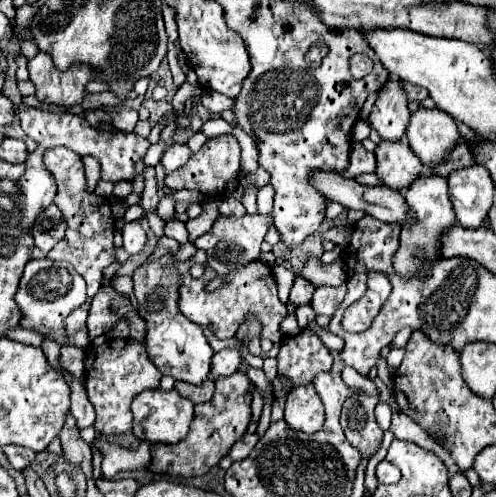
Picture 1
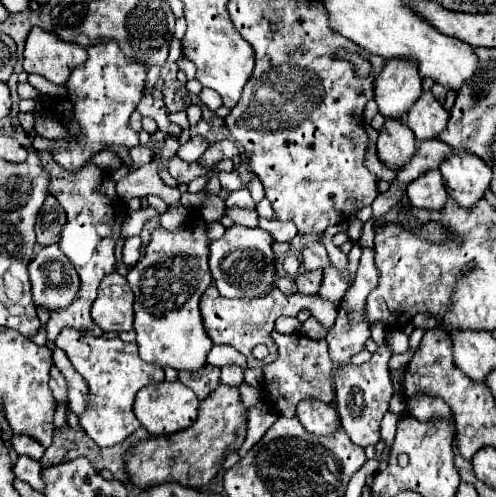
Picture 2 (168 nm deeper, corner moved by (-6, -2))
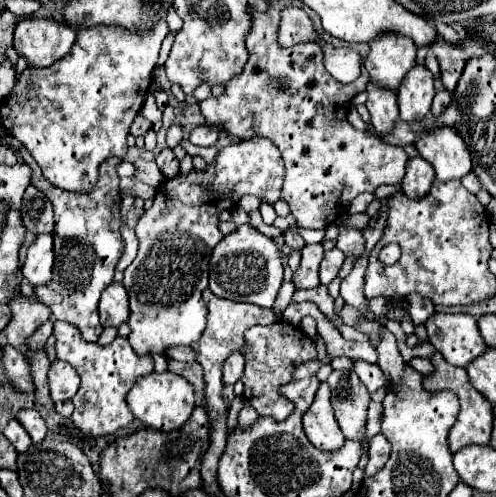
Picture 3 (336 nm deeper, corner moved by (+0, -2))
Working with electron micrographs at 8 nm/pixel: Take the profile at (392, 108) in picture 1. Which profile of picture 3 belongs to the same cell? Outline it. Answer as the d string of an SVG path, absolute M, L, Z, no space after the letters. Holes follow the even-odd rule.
M374 37L366 57L366 69L370 79L386 89L398 89L404 75L416 63L416 45L408 37Z

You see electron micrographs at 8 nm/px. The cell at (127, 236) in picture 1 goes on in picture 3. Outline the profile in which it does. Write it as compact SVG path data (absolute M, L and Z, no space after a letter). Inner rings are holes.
M124 225L122 227L122 239L124 239L124 253L122 253L120 261L118 261L118 269L120 271L124 271L134 261L136 251L138 251L138 237L136 237L134 229L130 229L130 227Z

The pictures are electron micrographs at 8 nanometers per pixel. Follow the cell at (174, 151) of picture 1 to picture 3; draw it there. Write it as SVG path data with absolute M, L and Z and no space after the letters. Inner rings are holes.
M200 125L190 133L190 143L198 147L210 147L218 141L220 133L222 133L220 125Z

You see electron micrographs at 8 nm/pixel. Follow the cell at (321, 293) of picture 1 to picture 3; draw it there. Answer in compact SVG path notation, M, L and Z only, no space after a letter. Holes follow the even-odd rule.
M330 249L330 251L324 251L324 259L320 263L320 283L328 285L334 277L337 277L340 267L344 263L344 255L340 249Z

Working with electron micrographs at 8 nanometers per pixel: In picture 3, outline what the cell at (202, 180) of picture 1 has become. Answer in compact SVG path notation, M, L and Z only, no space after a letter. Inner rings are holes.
M170 147L160 151L160 155L156 157L156 163L158 163L160 171L166 175L166 179L172 179L178 175L178 159Z

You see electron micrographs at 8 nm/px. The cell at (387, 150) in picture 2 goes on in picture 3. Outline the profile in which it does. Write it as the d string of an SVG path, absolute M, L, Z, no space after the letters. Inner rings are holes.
M372 81L366 85L368 101L366 107L372 115L372 127L378 133L392 131L396 119L398 119L398 105L396 105L396 93L388 93L388 89L376 89Z

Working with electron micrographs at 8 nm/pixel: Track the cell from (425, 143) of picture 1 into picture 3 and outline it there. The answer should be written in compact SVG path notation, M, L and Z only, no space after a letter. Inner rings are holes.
M414 65L412 73L404 79L404 85L396 91L400 119L416 121L428 115L434 93L434 75L424 65Z

